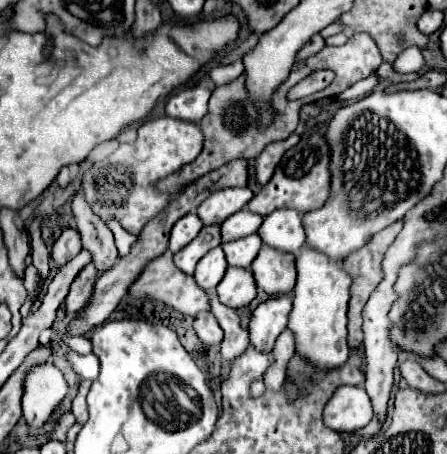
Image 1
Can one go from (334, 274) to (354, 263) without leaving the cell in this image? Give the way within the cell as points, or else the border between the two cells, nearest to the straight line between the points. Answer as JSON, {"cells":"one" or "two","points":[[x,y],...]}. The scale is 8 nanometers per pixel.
{"cells":"two","points":[[340,261],[342,267],[352,276],[351,297],[347,312],[347,344],[350,348]]}

